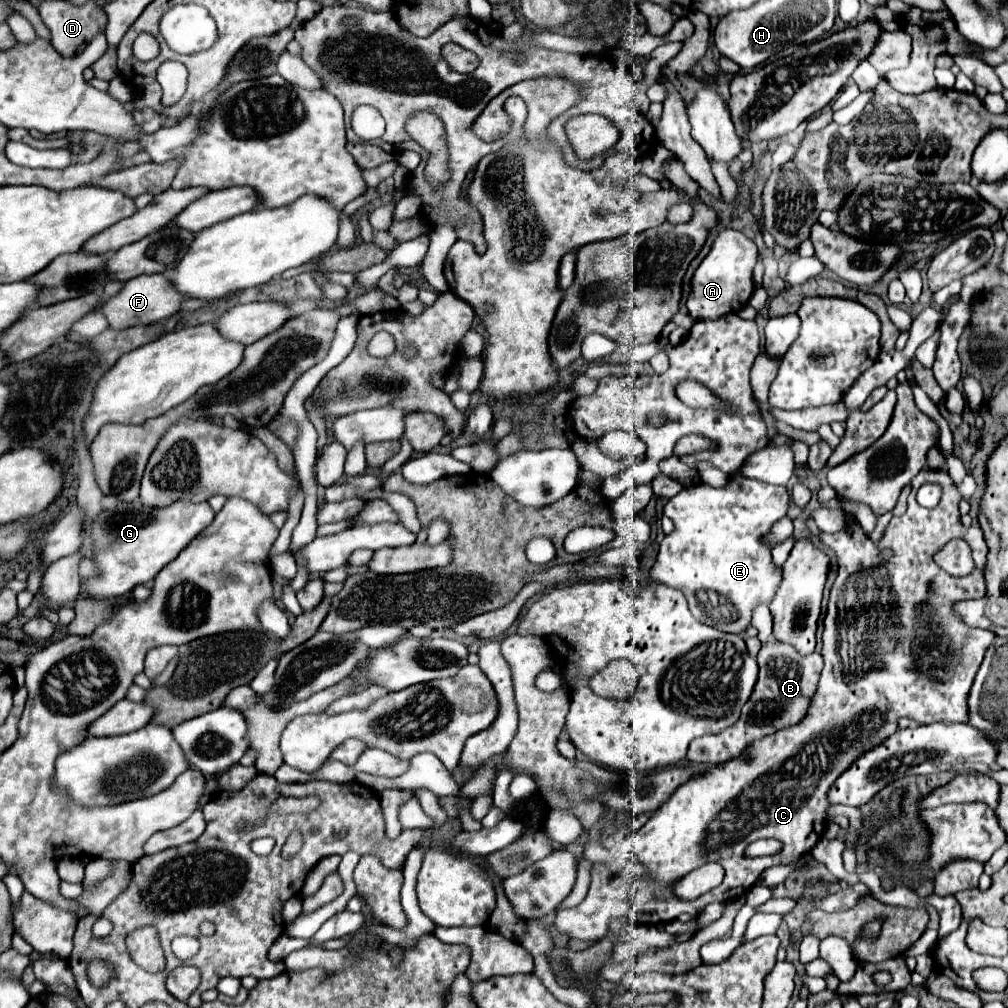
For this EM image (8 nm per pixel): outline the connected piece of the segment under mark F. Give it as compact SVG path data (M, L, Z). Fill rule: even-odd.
M151 274L151 276L137 276L133 280L127 280L125 286L115 296L111 296L105 304L99 306L99 310L107 318L109 328L125 330L131 326L145 326L169 318L173 312L179 310L181 300L183 298L179 298L175 290L167 290L167 278L163 274Z

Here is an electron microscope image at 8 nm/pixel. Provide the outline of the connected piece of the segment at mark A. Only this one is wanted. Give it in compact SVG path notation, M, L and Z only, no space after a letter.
M723 228L717 234L715 244L711 246L709 254L699 264L697 272L691 278L691 290L687 294L687 310L693 320L699 318L721 318L723 314L739 312L747 306L753 294L753 266L757 258L757 246L749 240L743 232L733 228Z

